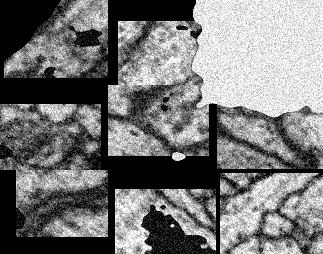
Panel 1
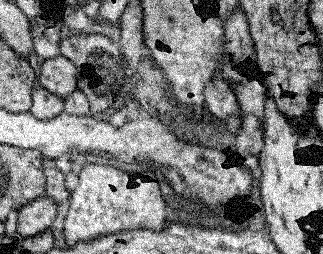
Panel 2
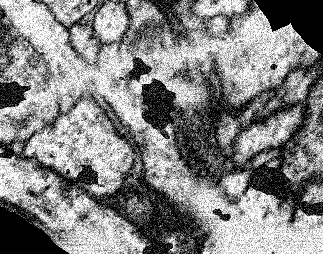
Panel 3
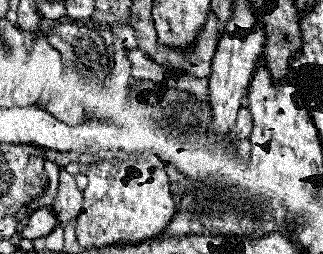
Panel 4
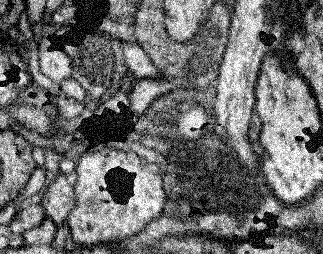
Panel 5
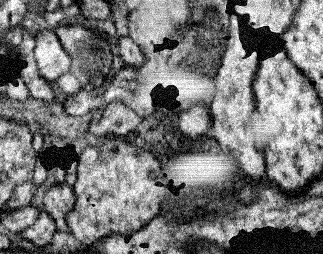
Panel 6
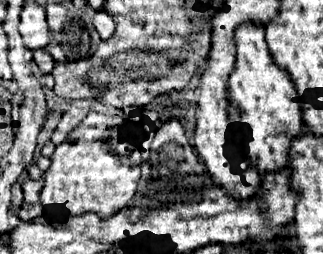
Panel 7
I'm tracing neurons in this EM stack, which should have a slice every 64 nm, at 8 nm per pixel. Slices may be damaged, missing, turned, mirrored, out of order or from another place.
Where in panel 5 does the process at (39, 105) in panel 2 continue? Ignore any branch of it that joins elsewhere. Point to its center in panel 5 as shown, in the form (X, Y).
(65, 107)

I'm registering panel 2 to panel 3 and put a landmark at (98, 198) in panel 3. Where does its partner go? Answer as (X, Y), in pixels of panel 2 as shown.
(155, 229)

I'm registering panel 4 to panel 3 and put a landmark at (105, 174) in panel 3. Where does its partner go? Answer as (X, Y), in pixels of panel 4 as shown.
(154, 211)

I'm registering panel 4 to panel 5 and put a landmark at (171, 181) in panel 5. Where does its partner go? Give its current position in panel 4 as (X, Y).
(180, 185)

